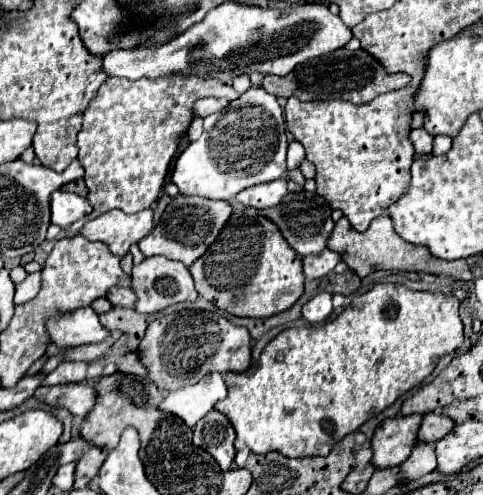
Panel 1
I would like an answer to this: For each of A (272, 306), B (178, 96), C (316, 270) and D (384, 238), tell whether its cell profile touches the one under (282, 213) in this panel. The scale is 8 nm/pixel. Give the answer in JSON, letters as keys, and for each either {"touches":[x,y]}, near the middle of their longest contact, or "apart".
{"A":{"touches":[280,233]},"B":"apart","C":{"touches":[315,254]},"D":{"touches":[330,235]}}

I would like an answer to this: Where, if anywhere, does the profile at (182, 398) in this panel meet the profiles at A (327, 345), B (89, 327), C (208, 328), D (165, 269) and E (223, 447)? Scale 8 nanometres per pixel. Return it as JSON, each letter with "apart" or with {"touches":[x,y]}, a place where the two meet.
{"A":{"touches":[226,391]},"B":"apart","C":{"touches":[195,382]},"D":"apart","E":{"touches":[203,418]}}

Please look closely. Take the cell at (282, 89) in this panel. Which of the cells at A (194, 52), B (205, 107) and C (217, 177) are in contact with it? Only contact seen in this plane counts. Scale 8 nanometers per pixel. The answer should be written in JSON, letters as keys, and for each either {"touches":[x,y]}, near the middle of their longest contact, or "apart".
{"A":{"touches":[303,62]},"B":"apart","C":{"touches":[269,92]}}

